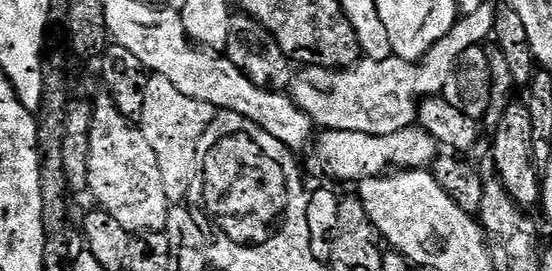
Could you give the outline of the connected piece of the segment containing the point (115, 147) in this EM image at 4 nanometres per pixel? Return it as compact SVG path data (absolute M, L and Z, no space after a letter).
M100 95L94 101L92 110L92 126L90 127L90 175L87 192L96 196L95 204L106 210L126 231L133 235L138 233L159 233L166 227L166 215L170 202L166 199L166 191L162 188L162 171L158 171L158 155L154 155L146 135L129 118L114 107L107 95Z

